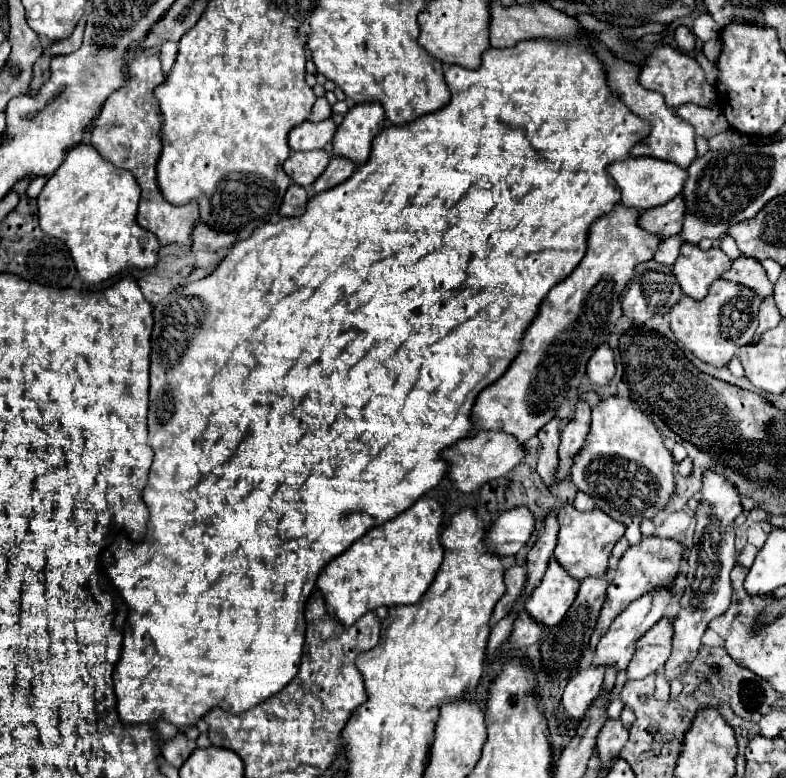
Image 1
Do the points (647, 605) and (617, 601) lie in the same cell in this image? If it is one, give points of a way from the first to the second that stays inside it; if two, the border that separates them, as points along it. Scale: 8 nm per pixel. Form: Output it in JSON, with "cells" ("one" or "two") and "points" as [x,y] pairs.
{"cells":"two","points":[[602,638],[610,624],[631,603],[634,603],[634,600],[638,600],[638,598],[642,598],[642,596],[662,588],[671,589]]}

